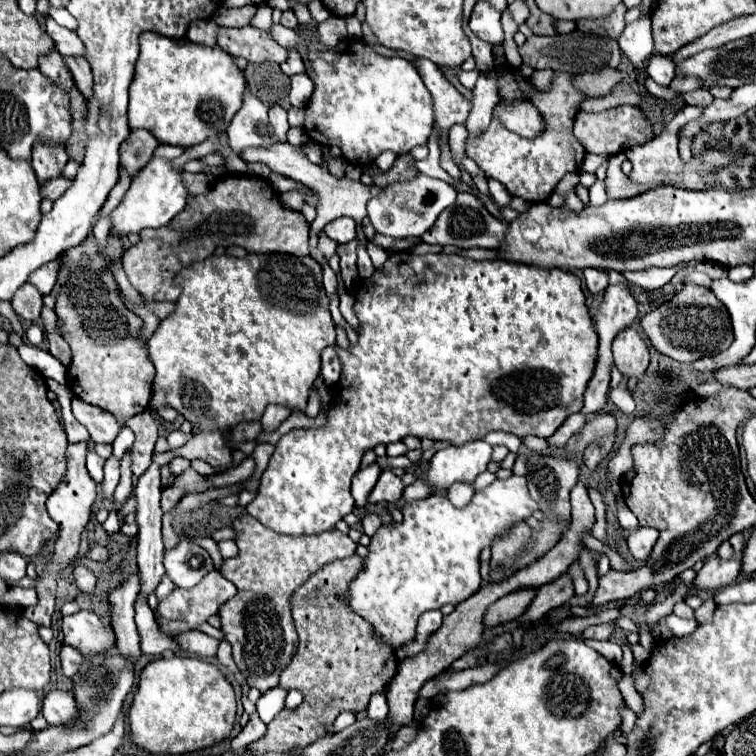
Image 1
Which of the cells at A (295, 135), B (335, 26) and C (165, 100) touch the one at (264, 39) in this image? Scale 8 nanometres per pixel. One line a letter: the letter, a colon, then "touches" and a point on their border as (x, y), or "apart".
A: apart
B: apart
C: touches (227, 52)

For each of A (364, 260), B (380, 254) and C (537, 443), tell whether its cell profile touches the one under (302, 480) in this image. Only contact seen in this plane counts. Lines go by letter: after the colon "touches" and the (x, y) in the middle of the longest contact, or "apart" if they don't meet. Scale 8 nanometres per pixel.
A: touches (370, 276)
B: touches (384, 262)
C: touches (536, 435)

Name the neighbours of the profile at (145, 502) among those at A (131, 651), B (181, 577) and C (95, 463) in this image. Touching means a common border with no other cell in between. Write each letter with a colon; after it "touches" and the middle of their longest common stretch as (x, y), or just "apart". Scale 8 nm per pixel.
A: touches (139, 581)
B: touches (163, 563)
C: apart

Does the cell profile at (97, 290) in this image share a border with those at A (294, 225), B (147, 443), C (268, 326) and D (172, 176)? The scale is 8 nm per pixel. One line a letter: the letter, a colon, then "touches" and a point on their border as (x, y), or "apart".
A: touches (123, 253)
B: touches (135, 414)
C: touches (152, 363)
D: touches (118, 234)

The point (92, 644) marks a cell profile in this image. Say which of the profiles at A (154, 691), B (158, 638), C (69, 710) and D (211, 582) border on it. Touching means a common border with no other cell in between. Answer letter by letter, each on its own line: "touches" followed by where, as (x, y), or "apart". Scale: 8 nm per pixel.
A: apart
B: apart
C: apart
D: apart

